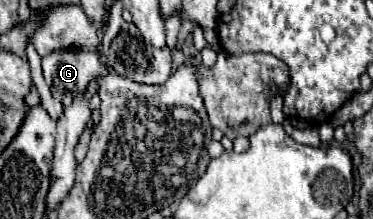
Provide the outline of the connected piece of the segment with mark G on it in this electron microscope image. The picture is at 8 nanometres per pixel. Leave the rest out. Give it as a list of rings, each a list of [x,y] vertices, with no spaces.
[[[60,51],[42,59],[44,79],[52,89],[52,97],[64,107],[74,101],[76,95],[84,93],[88,85],[102,75],[96,53]]]

